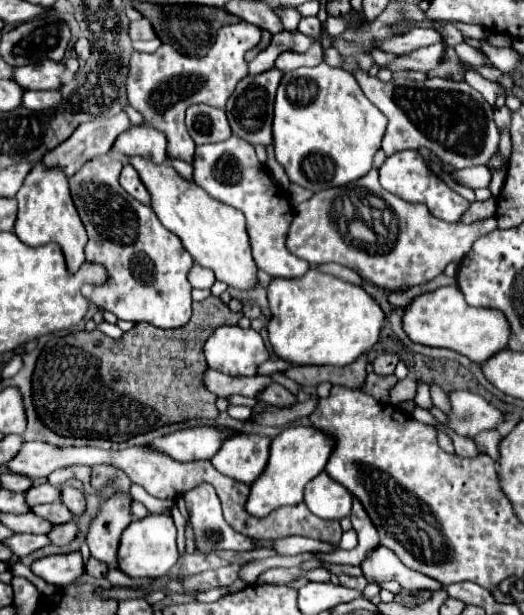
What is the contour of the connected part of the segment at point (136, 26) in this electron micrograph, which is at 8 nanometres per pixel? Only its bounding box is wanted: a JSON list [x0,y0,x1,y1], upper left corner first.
[130,19,158,39]

